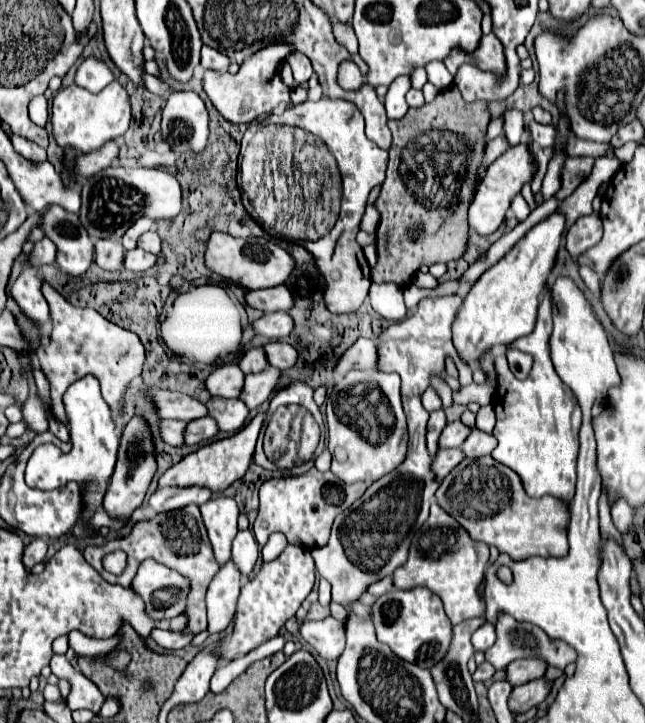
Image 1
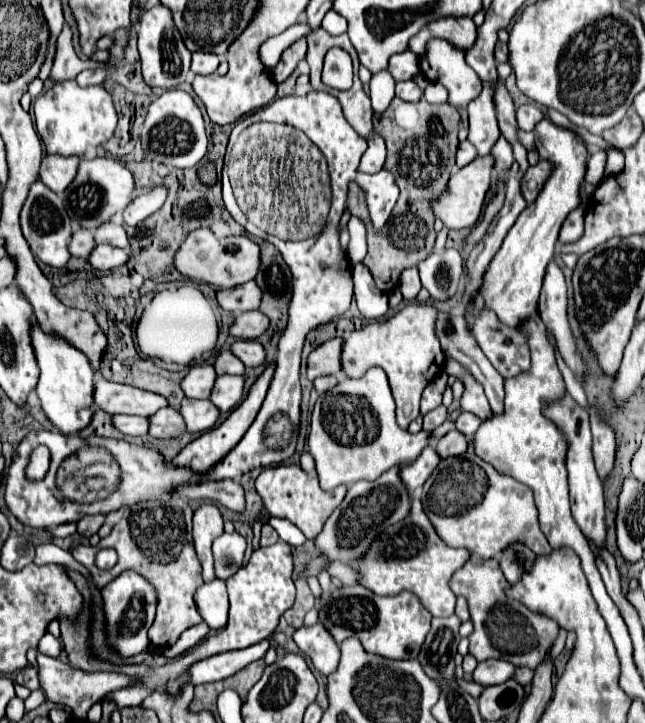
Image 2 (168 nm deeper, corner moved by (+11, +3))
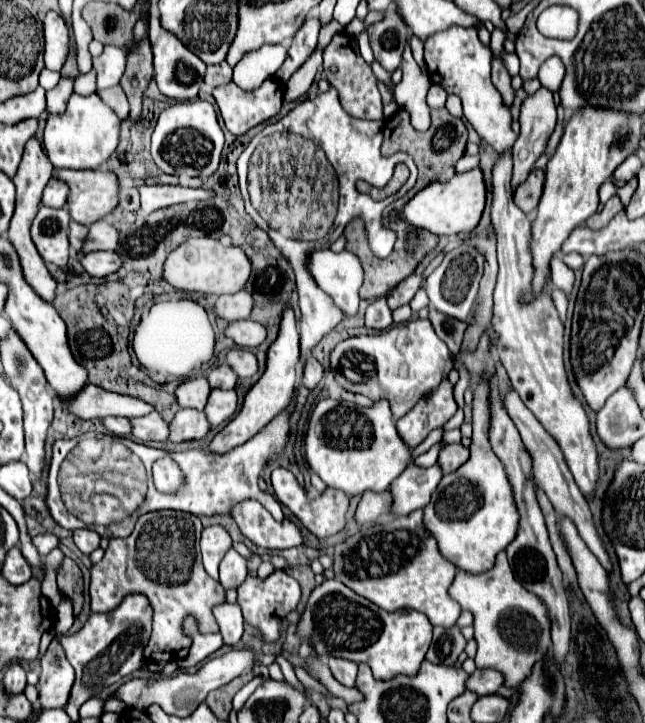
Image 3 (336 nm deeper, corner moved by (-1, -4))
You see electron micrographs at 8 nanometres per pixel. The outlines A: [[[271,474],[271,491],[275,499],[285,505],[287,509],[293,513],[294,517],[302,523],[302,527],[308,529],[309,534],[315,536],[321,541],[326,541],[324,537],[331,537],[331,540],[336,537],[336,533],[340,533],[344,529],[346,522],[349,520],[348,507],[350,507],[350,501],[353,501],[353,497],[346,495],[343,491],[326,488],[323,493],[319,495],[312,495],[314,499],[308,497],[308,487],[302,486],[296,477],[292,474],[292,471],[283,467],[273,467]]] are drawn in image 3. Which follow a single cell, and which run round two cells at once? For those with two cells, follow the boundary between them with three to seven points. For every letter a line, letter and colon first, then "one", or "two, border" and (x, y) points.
A: one

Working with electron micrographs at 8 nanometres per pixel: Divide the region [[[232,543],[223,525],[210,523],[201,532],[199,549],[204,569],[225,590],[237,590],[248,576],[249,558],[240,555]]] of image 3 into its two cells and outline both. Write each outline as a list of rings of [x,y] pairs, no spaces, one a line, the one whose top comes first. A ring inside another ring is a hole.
[[[210,523],[201,532],[199,549],[206,573],[219,581],[219,565],[227,551],[233,548],[232,537],[223,525]]]
[[[231,548],[219,565],[219,583],[225,590],[237,590],[248,576],[249,558],[240,555],[236,549]]]

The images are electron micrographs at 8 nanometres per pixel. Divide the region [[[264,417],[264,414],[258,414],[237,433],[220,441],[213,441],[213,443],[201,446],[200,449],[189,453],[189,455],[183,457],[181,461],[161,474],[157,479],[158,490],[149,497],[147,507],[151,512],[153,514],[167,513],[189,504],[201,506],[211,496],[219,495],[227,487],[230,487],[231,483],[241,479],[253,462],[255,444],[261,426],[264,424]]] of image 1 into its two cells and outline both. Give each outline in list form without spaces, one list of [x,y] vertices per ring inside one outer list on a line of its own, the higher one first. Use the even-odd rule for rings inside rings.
[[[258,414],[250,422],[246,423],[237,433],[232,436],[213,441],[213,443],[201,446],[197,451],[189,453],[181,461],[167,469],[165,473],[157,479],[157,488],[165,487],[206,487],[210,488],[213,495],[219,495],[225,491],[231,483],[241,479],[247,469],[252,464],[252,458],[255,452],[255,444],[261,426],[264,424],[264,414]]]
[[[165,487],[158,489],[149,497],[148,508],[153,514],[178,510],[189,504],[201,506],[213,496],[206,487]]]

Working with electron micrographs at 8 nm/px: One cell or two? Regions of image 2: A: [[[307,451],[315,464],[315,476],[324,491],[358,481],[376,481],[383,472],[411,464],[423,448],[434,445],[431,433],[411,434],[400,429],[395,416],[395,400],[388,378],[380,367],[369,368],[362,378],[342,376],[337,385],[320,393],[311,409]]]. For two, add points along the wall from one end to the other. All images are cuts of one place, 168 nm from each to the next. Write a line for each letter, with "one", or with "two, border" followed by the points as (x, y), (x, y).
A: one

